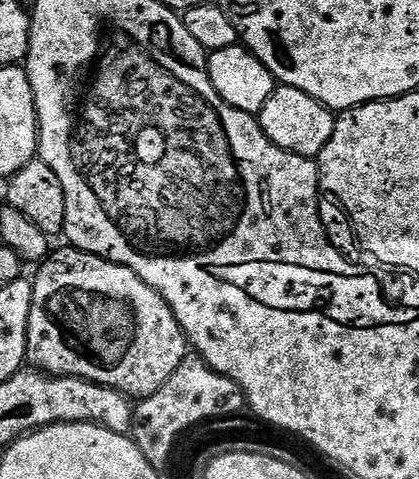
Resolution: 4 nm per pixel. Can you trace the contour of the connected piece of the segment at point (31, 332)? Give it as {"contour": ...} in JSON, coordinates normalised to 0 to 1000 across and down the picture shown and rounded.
{"contour":[[[158,520],[141,522],[134,530],[129,524],[86,562],[95,564],[86,568],[84,580],[79,578],[79,587],[74,589],[74,641],[69,643],[69,668],[64,676],[64,756],[81,770],[105,781],[134,781],[136,785],[155,785],[158,789],[200,789],[215,797],[258,806],[270,814],[286,814],[291,823],[303,825],[315,835],[339,835],[365,827],[365,818],[375,818],[375,810],[384,810],[384,802],[394,802],[394,793],[403,793],[403,785],[413,785],[413,777],[422,777],[427,762],[451,743],[446,704],[439,701],[432,681],[422,676],[413,651],[394,635],[389,620],[372,605],[356,601],[308,559],[298,559],[289,551],[270,551],[241,534],[215,530],[200,522]]]}

